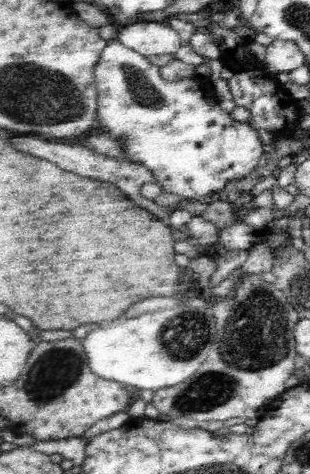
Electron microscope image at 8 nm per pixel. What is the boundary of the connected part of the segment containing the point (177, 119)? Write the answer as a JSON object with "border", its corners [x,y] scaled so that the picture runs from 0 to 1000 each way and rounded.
{"border":[[[371,80],[335,101],[303,146],[313,211],[313,274],[348,285],[361,300],[394,308],[394,338],[477,359],[490,384],[516,390],[523,405],[581,414],[600,426],[639,426],[658,414],[716,401],[742,380],[800,371],[829,354],[852,304],[832,276],[723,234],[687,194],[687,171],[658,165],[587,162],[561,171],[529,165],[519,143],[458,112],[403,101]]]}

